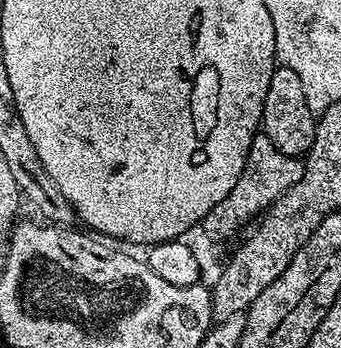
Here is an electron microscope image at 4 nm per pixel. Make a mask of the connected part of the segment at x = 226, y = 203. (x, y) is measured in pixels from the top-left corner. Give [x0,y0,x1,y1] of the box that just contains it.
[199,134,304,240]

